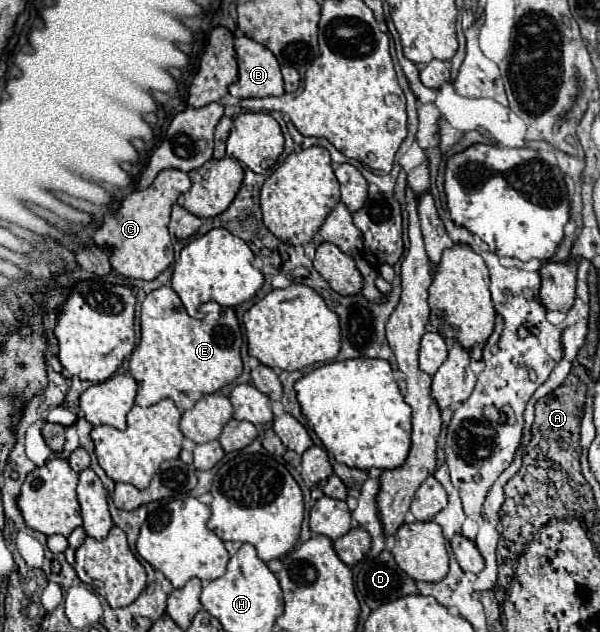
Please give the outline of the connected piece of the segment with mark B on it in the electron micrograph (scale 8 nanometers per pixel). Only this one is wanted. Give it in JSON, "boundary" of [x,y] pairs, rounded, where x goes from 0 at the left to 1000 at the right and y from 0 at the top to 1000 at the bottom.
{"boundary":[[[393,59],[397,128],[383,134],[383,150],[393,157],[473,150],[467,103],[450,78],[417,59]]]}

